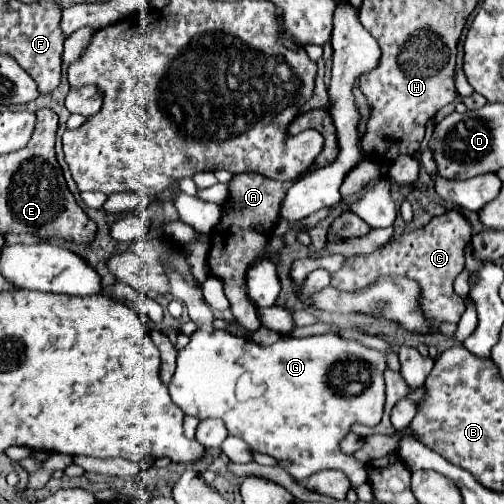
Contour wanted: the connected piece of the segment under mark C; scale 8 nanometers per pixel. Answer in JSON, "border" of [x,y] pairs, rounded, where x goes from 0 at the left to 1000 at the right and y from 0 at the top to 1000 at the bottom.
{"border":[[[885,419],[873,431],[859,431],[857,438],[843,450],[802,460],[786,478],[766,482],[762,490],[754,490],[750,498],[742,498],[730,510],[687,514],[679,534],[659,542],[655,565],[667,569],[667,573],[679,573],[679,577],[710,577],[710,573],[722,573],[734,562],[742,562],[750,550],[798,546],[798,550],[810,550],[810,554],[817,554],[817,558],[825,558],[833,565],[833,609],[837,609],[837,621],[845,625],[849,637],[861,637],[869,645],[877,645],[877,641],[909,641],[917,621],[921,621],[921,613],[925,613],[925,601],[921,601],[917,589],[909,589],[901,581],[897,565],[901,565],[905,546],[921,534],[921,490],[933,482],[933,470],[937,470],[933,442],[909,419]]]}

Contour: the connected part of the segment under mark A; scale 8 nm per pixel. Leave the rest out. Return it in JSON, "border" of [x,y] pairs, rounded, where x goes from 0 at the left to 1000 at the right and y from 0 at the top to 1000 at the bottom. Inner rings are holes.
{"border":[[[480,343],[460,355],[456,371],[456,407],[444,415],[444,431],[433,442],[433,450],[421,458],[421,490],[413,506],[413,530],[417,538],[440,554],[448,589],[456,593],[460,605],[460,625],[468,641],[492,657],[508,657],[516,649],[512,621],[504,617],[504,601],[488,585],[488,534],[520,510],[520,494],[540,462],[540,450],[548,446],[544,438],[552,435],[552,411],[560,403],[560,391],[567,387],[575,363],[556,363],[528,355],[512,343]],[[480,462],[508,462],[508,470],[480,470]]]}

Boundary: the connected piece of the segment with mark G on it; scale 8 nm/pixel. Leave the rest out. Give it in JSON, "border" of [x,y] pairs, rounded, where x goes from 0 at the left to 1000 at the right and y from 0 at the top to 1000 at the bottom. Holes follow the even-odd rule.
{"border":[[[333,522],[329,530],[337,546],[337,581],[373,605],[373,625],[393,645],[393,653],[377,669],[377,681],[361,696],[353,696],[353,724],[333,764],[341,796],[369,823],[381,823],[397,835],[421,831],[421,827],[440,831],[448,839],[452,863],[484,871],[504,895],[540,903],[552,915],[575,915],[579,921],[571,929],[571,938],[591,956],[607,954],[619,938],[639,935],[639,931],[675,931],[694,946],[702,966],[718,962],[726,954],[726,923],[702,911],[698,903],[683,903],[671,891],[671,875],[694,855],[702,839],[742,847],[758,835],[762,796],[766,796],[766,768],[762,768],[758,736],[766,732],[766,704],[710,677],[687,677],[659,661],[599,669],[599,673],[571,673],[571,677],[556,673],[544,685],[524,688],[496,673],[468,669],[452,657],[437,657],[421,645],[425,625],[417,609],[409,609],[405,593],[397,589],[397,573],[385,573],[373,562],[361,562],[361,550],[337,538]],[[683,708],[730,720],[738,732],[738,756],[714,784],[671,784],[671,776],[651,760],[655,732],[663,732],[667,720],[679,720]]]}

